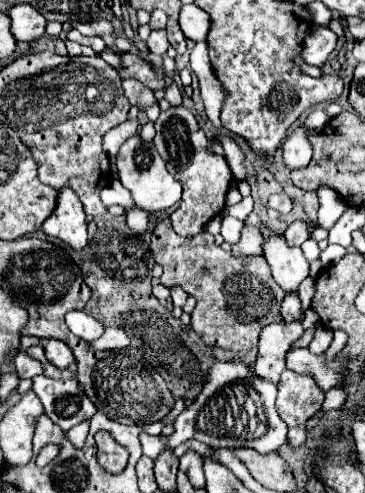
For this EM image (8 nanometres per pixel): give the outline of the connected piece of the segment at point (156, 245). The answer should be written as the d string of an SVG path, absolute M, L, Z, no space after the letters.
M162 219L150 243L150 253L156 263L164 267L160 283L166 287L182 287L198 299L192 311L192 329L210 347L228 349L234 353L258 347L260 331L270 323L284 323L280 319L280 303L284 299L282 287L272 279L264 257L234 257L214 243L208 231L196 237L180 237L174 233L170 219Z

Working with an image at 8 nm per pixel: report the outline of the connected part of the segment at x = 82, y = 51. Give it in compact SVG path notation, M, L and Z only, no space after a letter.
M66 40L65 45L68 55L71 57L80 55L90 55L90 57L92 57L92 55L96 55L90 47L84 47L84 45L81 46L80 44L70 40Z

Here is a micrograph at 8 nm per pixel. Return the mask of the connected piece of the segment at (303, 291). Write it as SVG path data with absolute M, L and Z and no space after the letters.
M308 276L299 286L297 293L301 301L303 312L305 312L310 307L312 297L314 296L315 282L316 277Z

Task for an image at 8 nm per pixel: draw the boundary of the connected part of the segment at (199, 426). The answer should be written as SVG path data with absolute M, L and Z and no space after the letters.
M214 363L210 373L206 375L206 383L202 387L202 393L194 399L194 403L190 407L186 407L174 421L174 435L172 437L152 437L148 433L140 433L140 443L142 443L142 451L144 455L148 455L150 459L156 459L156 455L170 447L178 447L180 443L188 441L188 439L198 439L206 445L212 445L212 447L226 447L226 449L234 449L234 447L252 447L260 453L272 453L272 451L278 451L284 443L286 443L286 423L280 419L276 407L274 407L274 401L276 401L276 385L268 383L268 381L262 381L258 377L252 375L250 367L244 365L244 363Z

